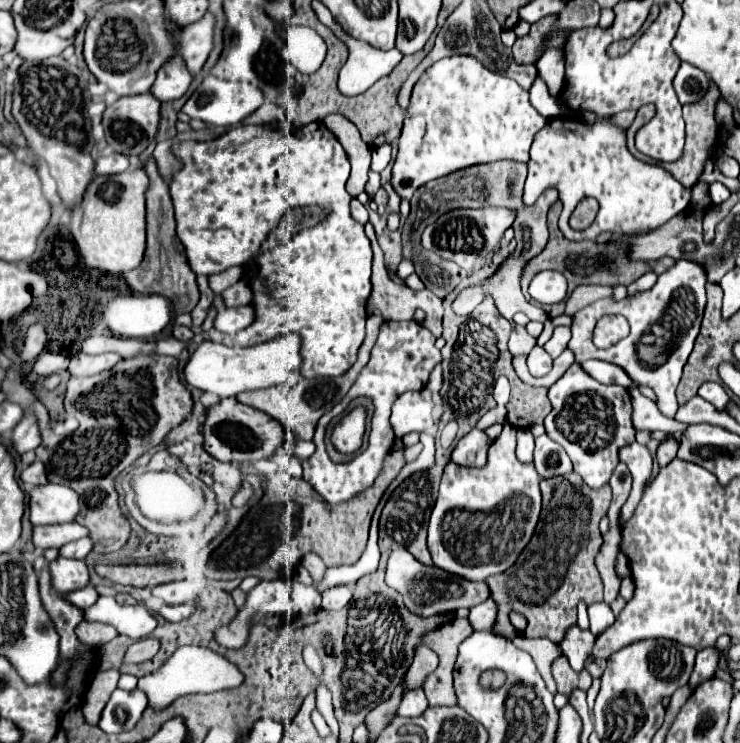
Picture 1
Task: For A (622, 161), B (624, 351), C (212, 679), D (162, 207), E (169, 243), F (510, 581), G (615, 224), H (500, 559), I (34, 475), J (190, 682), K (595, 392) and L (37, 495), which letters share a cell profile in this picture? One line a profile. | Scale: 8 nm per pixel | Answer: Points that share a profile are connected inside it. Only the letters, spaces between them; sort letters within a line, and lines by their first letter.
A G
B
C J
D E
F
H
I
K
L

